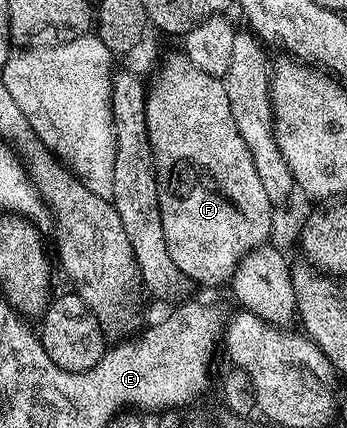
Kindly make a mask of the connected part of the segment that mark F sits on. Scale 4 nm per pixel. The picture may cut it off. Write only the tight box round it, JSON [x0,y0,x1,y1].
[144,50,274,285]

